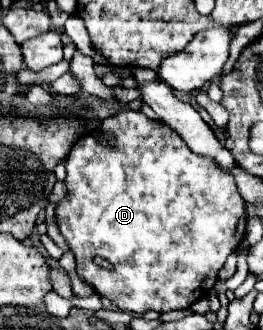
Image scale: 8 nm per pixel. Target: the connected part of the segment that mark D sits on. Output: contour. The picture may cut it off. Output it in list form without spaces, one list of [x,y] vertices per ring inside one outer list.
[[[126,110],[120,114],[114,114],[110,118],[106,118],[100,128],[88,136],[82,136],[82,140],[78,140],[68,158],[68,176],[66,176],[66,188],[68,194],[66,198],[56,206],[56,218],[58,218],[58,226],[60,232],[64,236],[64,240],[68,242],[72,254],[76,256],[76,272],[78,276],[90,284],[96,294],[108,298],[114,306],[118,306],[120,310],[130,310],[136,314],[142,314],[146,310],[156,310],[156,312],[168,312],[168,310],[178,310],[178,308],[188,308],[192,306],[198,298],[204,298],[210,294],[216,278],[218,278],[218,270],[224,266],[226,258],[240,246],[240,242],[244,240],[244,230],[246,230],[246,202],[238,192],[238,186],[234,182],[234,176],[228,172],[222,172],[212,160],[206,160],[198,154],[194,154],[186,142],[174,132],[170,130],[170,126],[150,120],[146,118],[142,112],[134,112],[134,110]]]

